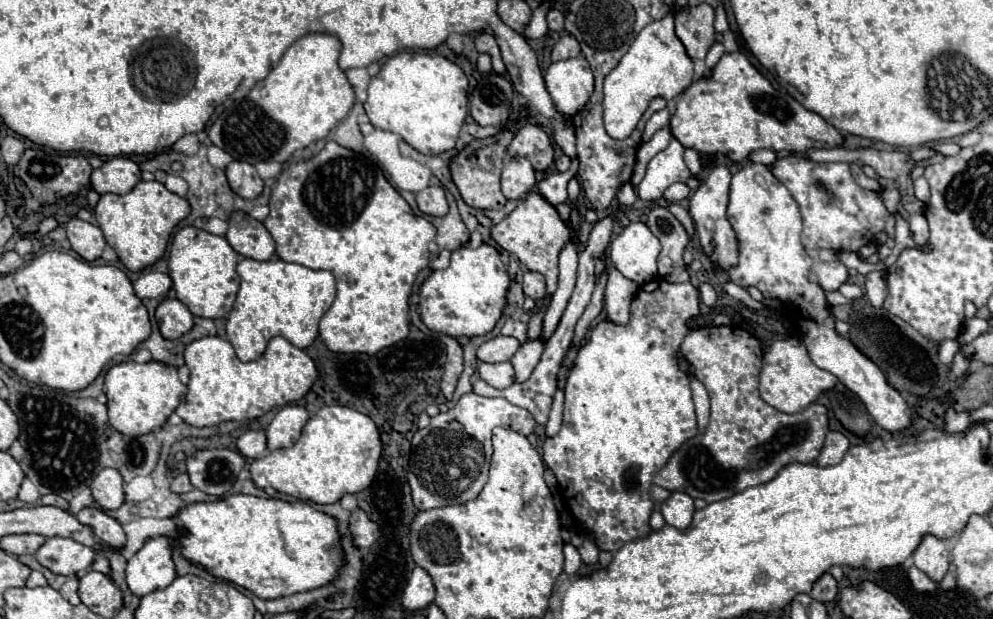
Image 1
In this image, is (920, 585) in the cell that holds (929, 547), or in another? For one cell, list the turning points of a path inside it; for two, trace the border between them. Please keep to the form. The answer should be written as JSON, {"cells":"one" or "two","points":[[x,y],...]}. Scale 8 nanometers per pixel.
{"cells":"two","points":[[911,565],[914,565],[915,567],[918,567],[921,571],[924,571],[929,577],[931,577],[931,579],[933,579],[933,581],[940,582]]}

